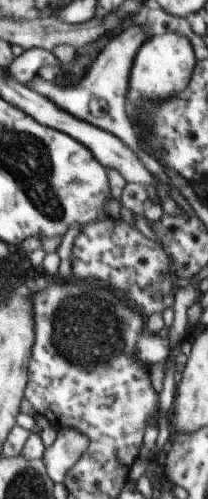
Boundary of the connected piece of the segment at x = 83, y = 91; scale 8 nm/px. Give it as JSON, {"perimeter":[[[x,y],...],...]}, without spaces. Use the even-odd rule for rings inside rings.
{"perimeter":[[[130,25],[120,34],[110,38],[106,46],[99,53],[92,56],[92,62],[84,73],[78,84],[65,88],[42,80],[37,74],[26,84],[30,90],[50,99],[62,110],[74,115],[77,119],[83,120],[92,126],[101,128],[119,138],[137,157],[141,160],[144,168],[162,184],[169,185],[171,180],[165,173],[161,164],[152,155],[145,153],[139,145],[139,138],[135,135],[135,130],[127,117],[127,98],[129,72],[132,68],[132,61],[137,49],[150,37],[143,31],[140,25]]]}

